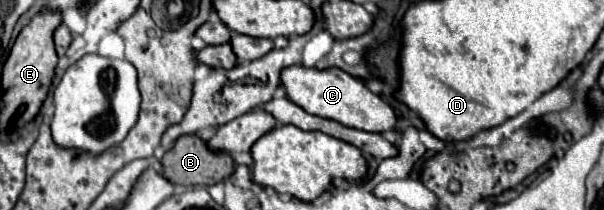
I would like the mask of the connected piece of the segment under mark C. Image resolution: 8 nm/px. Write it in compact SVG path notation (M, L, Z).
M293 65L293 67L287 67L281 73L281 77L283 77L283 87L287 89L289 99L311 115L333 119L345 127L371 131L371 133L393 131L397 127L397 115L393 107L385 103L379 95L371 93L361 79L337 67L319 71L319 69L309 69L303 65Z

